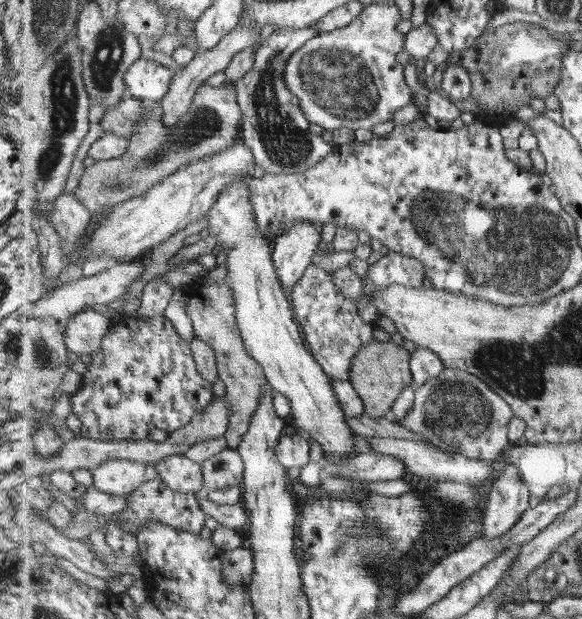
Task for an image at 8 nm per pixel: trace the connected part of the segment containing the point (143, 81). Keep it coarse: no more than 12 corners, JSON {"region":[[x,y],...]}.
{"region":[[141,59],[128,68],[125,85],[134,97],[160,102],[174,74]]}

